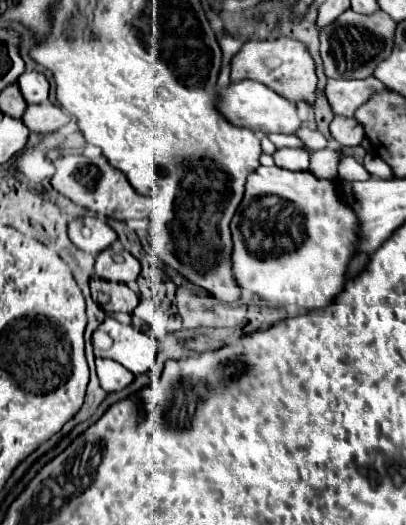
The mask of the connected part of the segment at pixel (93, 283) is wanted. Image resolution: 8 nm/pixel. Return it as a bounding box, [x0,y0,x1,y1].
[90,277,140,313]

